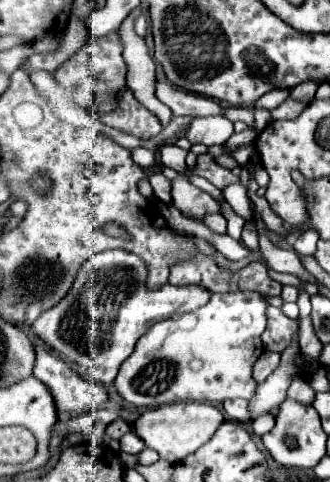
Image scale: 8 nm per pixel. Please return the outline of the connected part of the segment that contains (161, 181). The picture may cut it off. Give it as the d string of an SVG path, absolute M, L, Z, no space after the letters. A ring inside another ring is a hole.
M160 171L150 175L150 183L152 183L154 195L158 199L164 199L164 203L172 203L172 185L170 185L170 181Z

